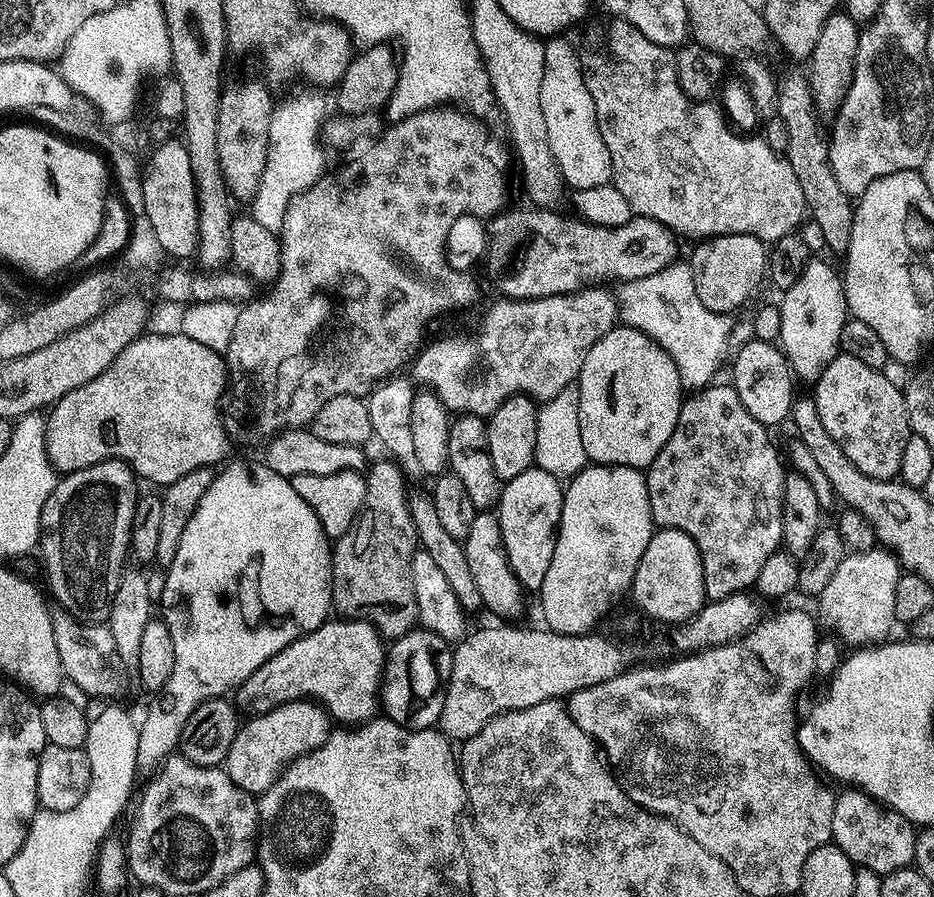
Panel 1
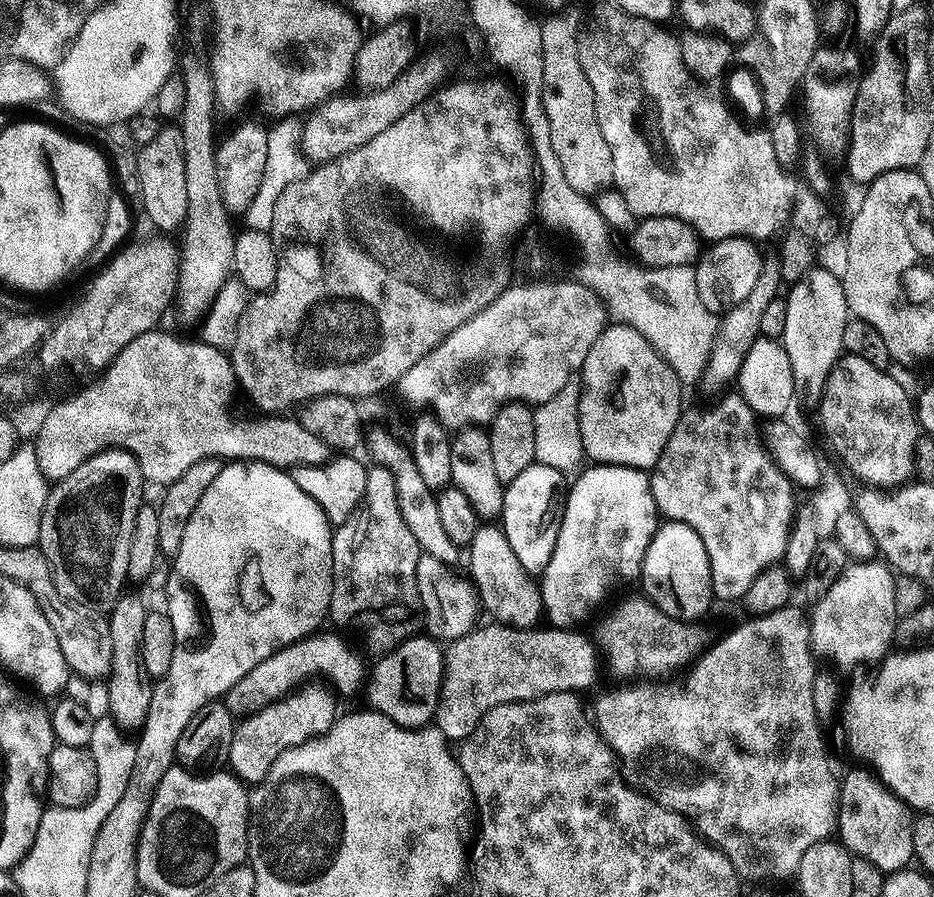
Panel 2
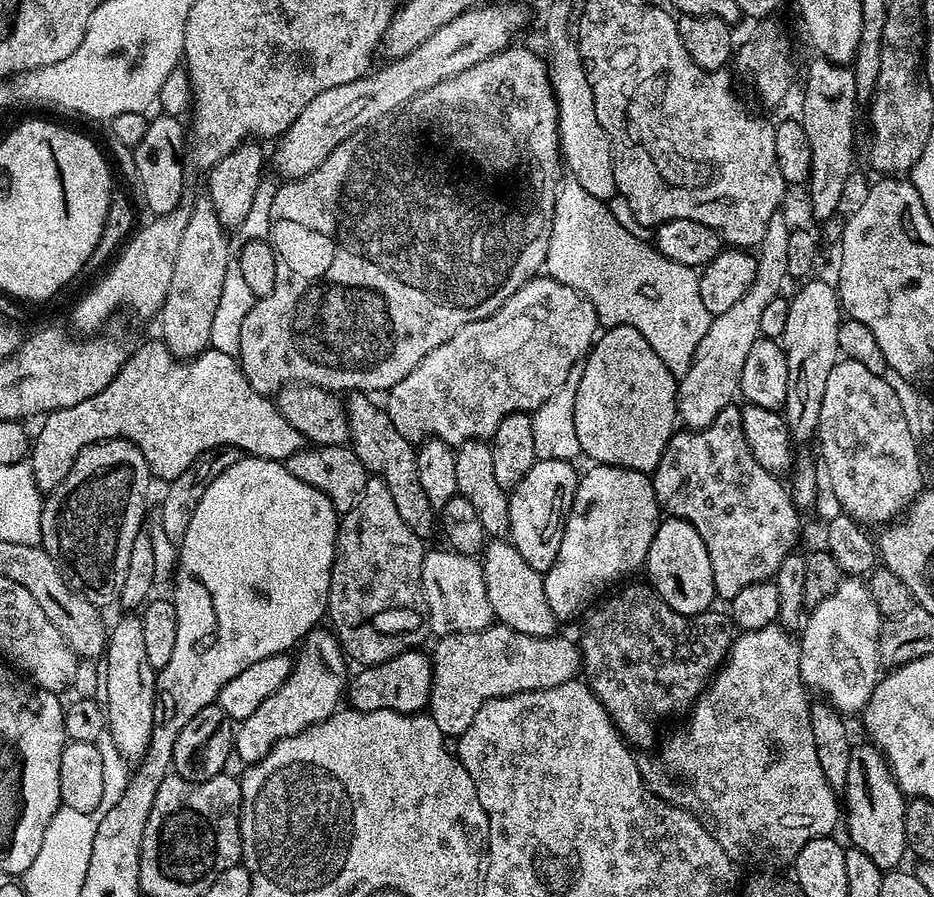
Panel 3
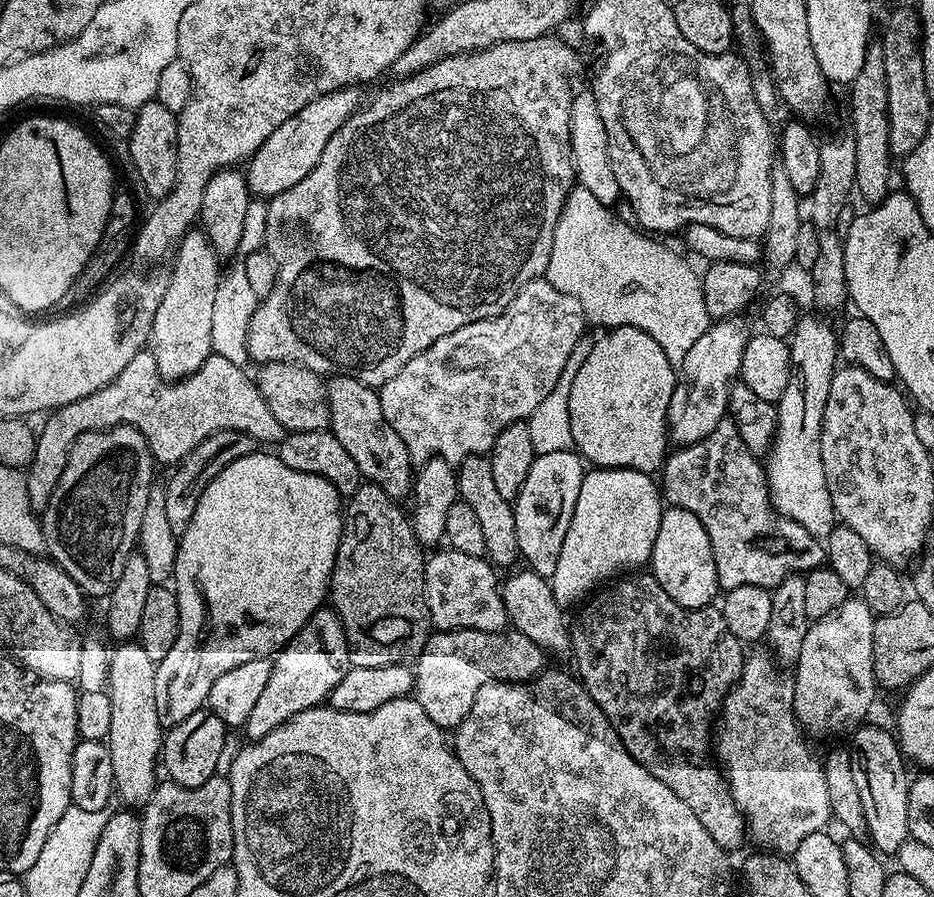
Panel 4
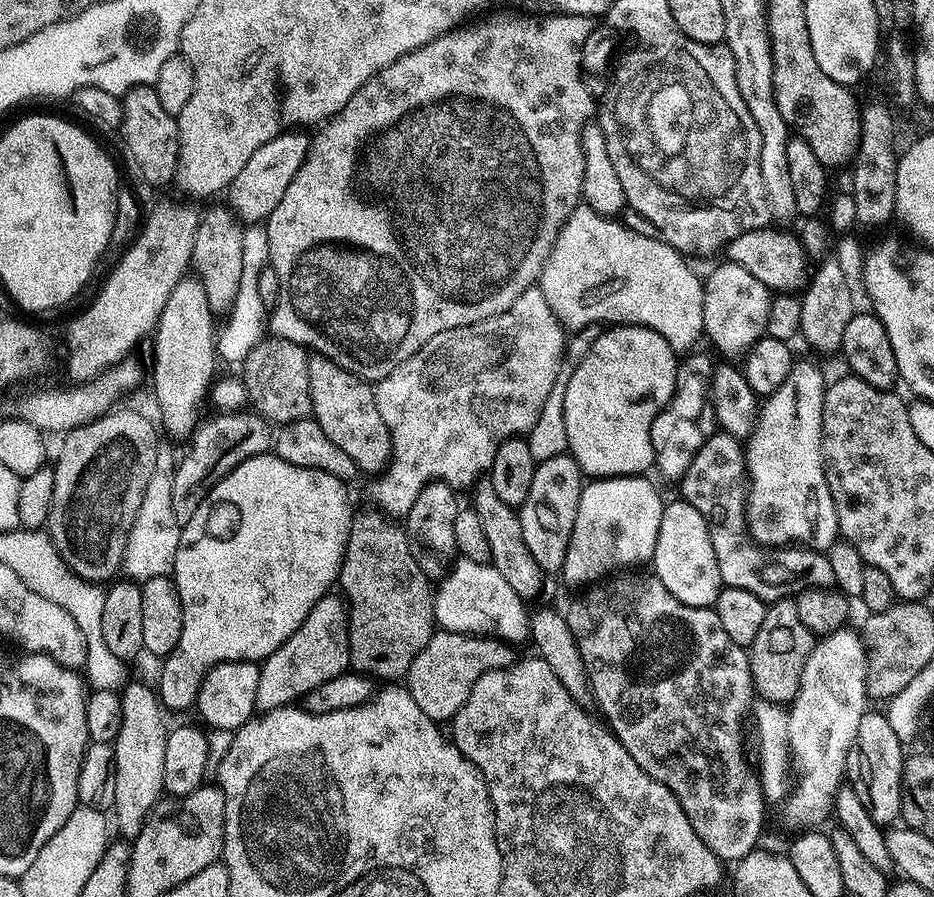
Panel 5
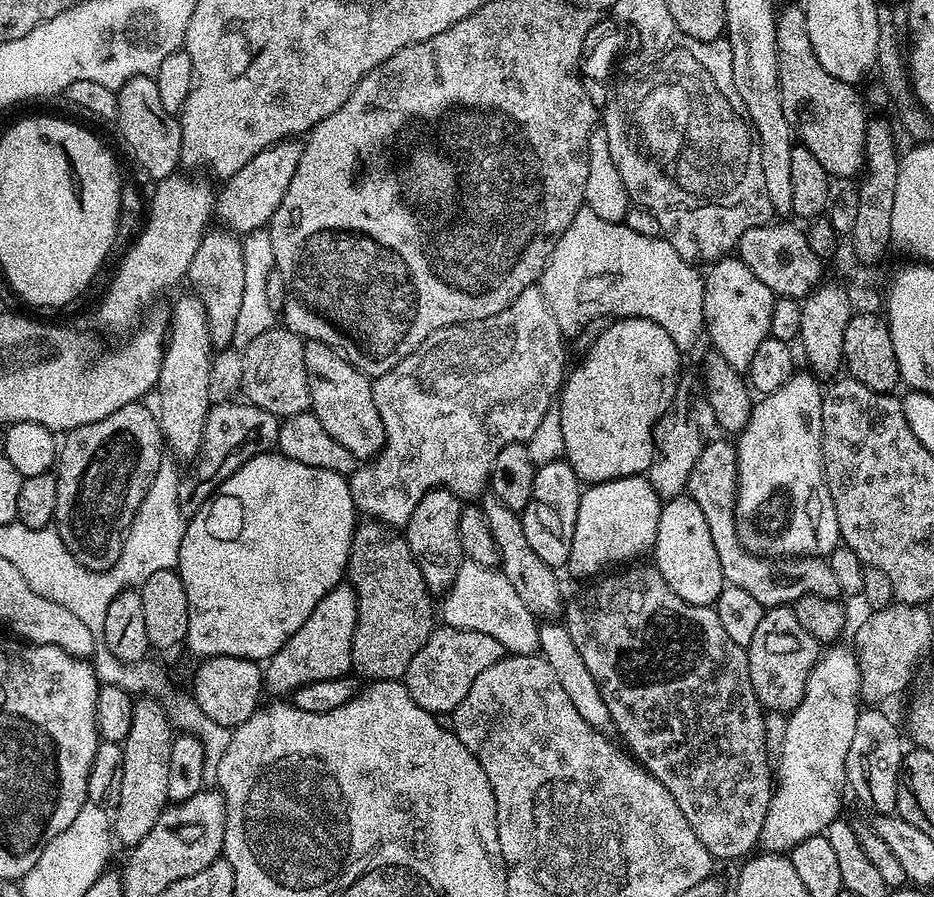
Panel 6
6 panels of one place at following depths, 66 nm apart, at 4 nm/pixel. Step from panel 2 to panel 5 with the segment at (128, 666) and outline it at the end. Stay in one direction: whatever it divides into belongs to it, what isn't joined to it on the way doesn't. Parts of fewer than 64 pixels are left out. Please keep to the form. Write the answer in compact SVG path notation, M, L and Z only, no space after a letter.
M140 680L133 684L125 683L120 692L120 702L122 724L112 750L116 769L111 811L116 812L115 827L117 824L128 838L134 838L142 830L144 821L153 815L156 803L165 795L162 765L166 758L166 738L170 728L169 725L164 725L165 713L153 685L151 688Z

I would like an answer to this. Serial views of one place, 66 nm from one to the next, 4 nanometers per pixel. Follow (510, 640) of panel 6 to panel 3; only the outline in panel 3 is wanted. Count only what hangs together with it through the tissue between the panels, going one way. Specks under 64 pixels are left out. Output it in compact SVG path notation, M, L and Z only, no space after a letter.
M441 546L425 551L422 562L422 590L428 607L428 626L433 637L452 632L477 632L494 623L490 598L486 594L483 563L475 556L463 556Z

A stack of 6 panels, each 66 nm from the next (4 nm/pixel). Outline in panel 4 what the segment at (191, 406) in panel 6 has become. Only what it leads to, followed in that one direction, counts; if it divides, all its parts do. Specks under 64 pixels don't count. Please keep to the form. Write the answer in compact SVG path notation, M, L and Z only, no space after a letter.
M189 230L180 239L175 249L176 265L170 268L166 294L162 294L162 302L158 306L158 314L154 314L154 326L150 351L154 362L158 366L160 375L169 382L185 380L190 374L194 374L206 362L206 358L213 355L210 342L210 329L212 316L214 315L214 298L218 298L218 286L222 279L222 260L217 256L209 242L207 234L203 230Z

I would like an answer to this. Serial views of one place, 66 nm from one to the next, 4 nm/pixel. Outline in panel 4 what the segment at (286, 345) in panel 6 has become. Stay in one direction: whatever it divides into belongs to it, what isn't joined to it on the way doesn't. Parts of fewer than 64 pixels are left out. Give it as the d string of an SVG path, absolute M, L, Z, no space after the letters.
M272 360L255 369L256 388L266 398L270 414L278 418L285 433L325 431L329 427L330 406L328 405L328 385L316 372L303 368L301 364L289 364L287 360Z

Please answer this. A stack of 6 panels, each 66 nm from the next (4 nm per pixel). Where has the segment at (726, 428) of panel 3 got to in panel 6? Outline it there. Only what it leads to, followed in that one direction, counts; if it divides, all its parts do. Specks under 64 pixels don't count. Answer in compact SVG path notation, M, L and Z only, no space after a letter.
M731 439L712 440L705 443L694 470L690 470L686 495L698 502L710 526L710 538L714 538L714 550L718 550L718 562L722 566L725 585L733 584L738 590L746 590L757 602L762 602L765 610L790 606L798 598L808 594L818 594L818 598L840 600L842 593L835 575L830 571L827 559L818 556L798 556L784 558L777 568L768 568L769 561L762 556L754 556L745 550L736 533L736 445Z

